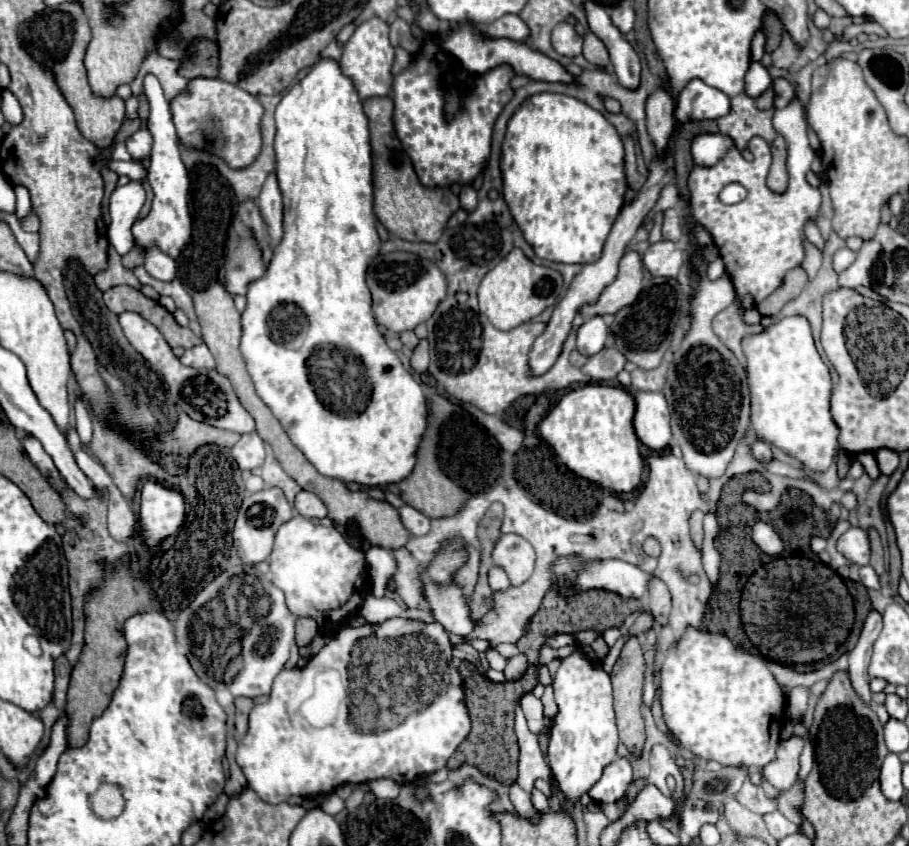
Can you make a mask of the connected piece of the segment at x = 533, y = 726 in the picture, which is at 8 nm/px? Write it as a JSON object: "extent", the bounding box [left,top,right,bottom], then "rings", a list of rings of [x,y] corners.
{"extent":[520,692,544,732],"rings":[[[532,692],[526,694],[522,700],[520,700],[520,706],[524,710],[524,716],[528,720],[528,728],[532,732],[540,732],[544,728],[544,706],[542,706],[542,700],[536,698]]]}

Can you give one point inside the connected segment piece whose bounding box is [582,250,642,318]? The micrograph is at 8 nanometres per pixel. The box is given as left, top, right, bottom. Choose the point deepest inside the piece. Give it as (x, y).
(624, 290)

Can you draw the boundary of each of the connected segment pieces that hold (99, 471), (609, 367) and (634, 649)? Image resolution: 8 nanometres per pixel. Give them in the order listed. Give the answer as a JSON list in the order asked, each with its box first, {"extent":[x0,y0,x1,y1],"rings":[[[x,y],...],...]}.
[{"extent":[68,428,112,490],"rings":[[[74,428],[68,430],[68,444],[70,444],[70,450],[72,450],[76,462],[78,462],[78,468],[92,480],[92,484],[94,484],[98,490],[106,488],[106,486],[112,482],[110,474],[106,472],[106,468],[104,468],[98,460],[94,460],[88,452],[84,452],[82,442],[80,442],[80,438],[78,438],[78,434],[76,434]]]},{"extent":[582,348,626,380],"rings":[[[604,348],[598,354],[590,356],[582,366],[582,372],[594,380],[612,380],[624,368],[626,356],[618,348]]]},{"extent":[610,636,646,756],"rings":[[[628,636],[610,676],[612,676],[612,686],[614,686],[614,710],[616,710],[620,740],[628,746],[628,750],[634,756],[640,756],[642,746],[644,746],[644,720],[642,720],[642,714],[640,714],[644,670],[646,670],[646,660],[644,660],[642,644],[640,644],[640,640],[636,636]]]}]

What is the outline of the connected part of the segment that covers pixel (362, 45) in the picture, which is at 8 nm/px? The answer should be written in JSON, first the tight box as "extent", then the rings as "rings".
{"extent":[340,18,394,98],"rings":[[[370,18],[356,26],[350,40],[344,44],[344,52],[340,58],[342,72],[354,82],[354,88],[358,90],[360,98],[372,98],[372,96],[386,96],[392,90],[392,62],[394,62],[394,48],[390,46],[390,26],[382,18]]]}

